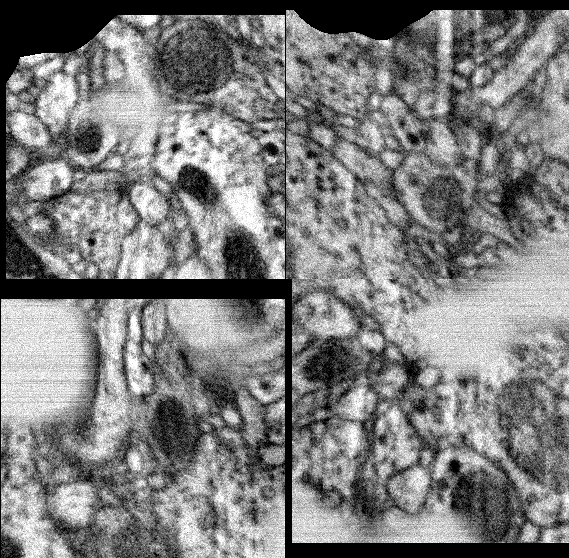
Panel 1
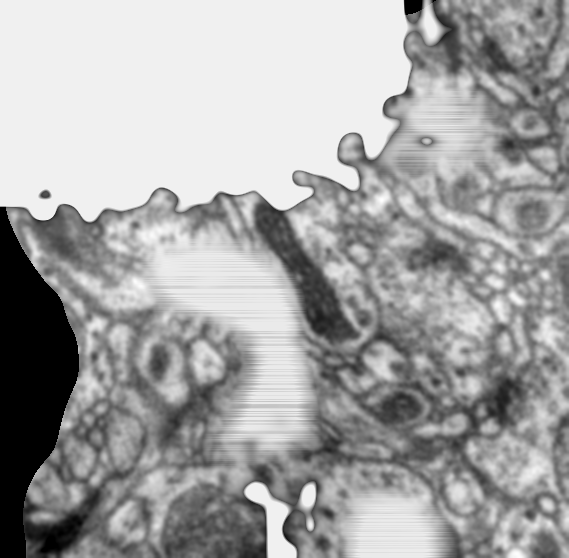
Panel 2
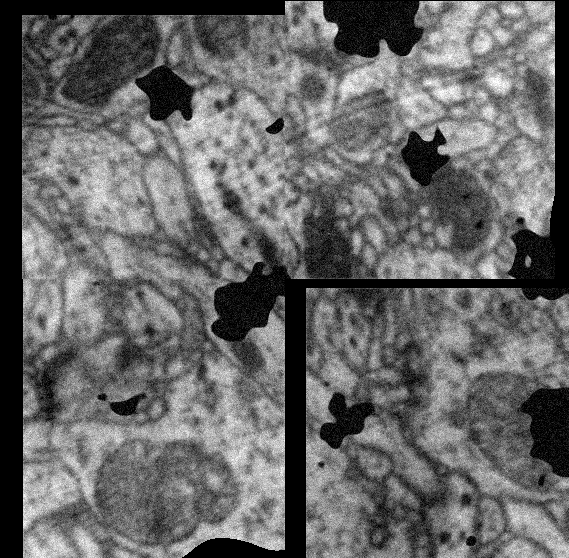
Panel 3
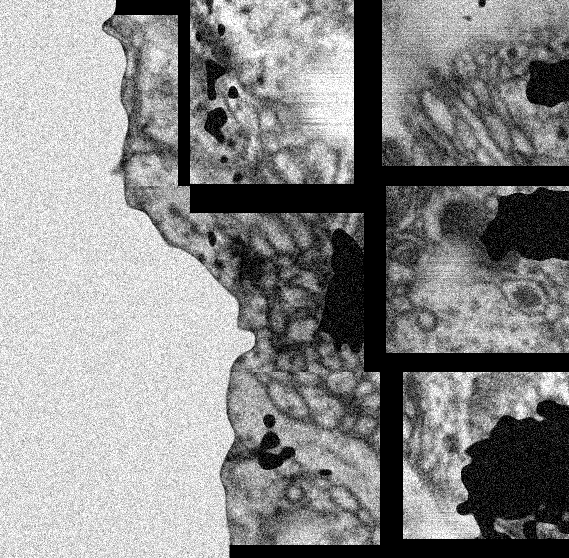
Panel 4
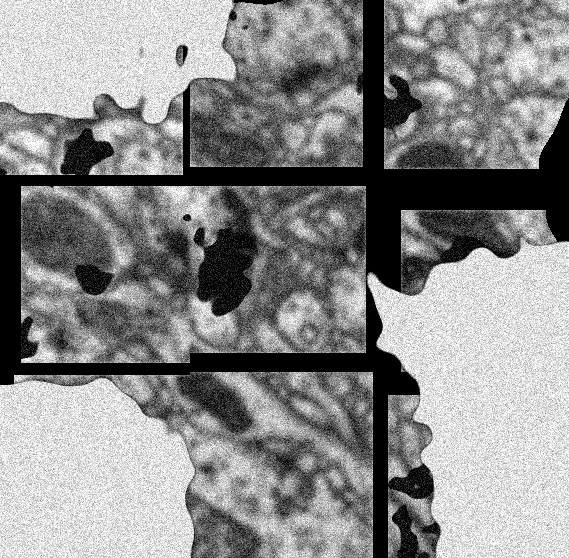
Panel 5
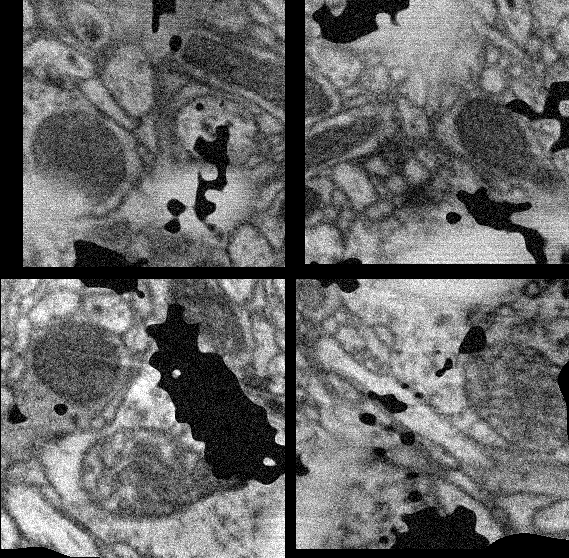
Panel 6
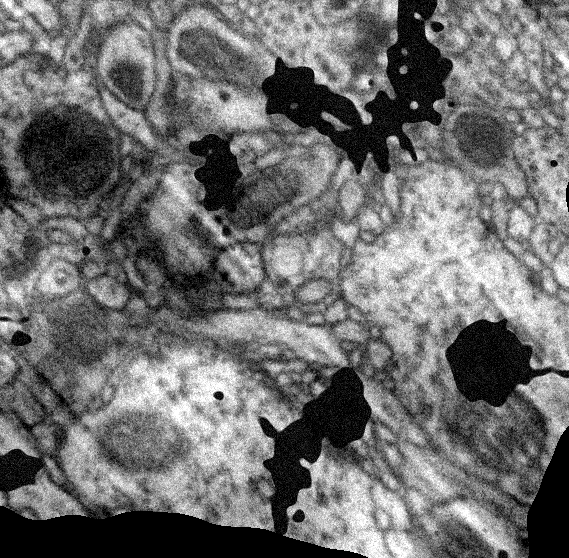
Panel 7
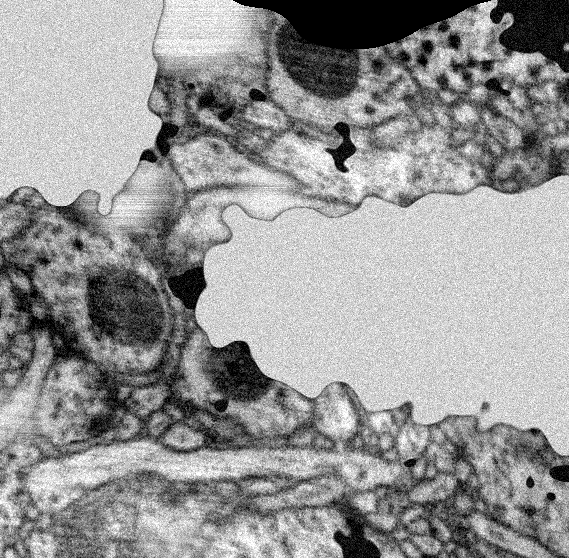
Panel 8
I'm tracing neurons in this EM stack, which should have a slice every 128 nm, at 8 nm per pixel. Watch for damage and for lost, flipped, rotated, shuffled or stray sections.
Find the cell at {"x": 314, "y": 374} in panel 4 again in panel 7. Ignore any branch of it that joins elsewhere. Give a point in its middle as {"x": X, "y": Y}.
{"x": 291, "y": 261}

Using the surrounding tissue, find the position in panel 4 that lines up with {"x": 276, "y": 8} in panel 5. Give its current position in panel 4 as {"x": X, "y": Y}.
{"x": 294, "y": 15}

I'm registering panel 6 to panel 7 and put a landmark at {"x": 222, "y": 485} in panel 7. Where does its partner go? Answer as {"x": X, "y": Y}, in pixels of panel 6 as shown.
{"x": 219, "y": 512}

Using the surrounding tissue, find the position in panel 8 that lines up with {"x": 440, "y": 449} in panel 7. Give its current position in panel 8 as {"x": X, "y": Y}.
{"x": 534, "y": 551}

